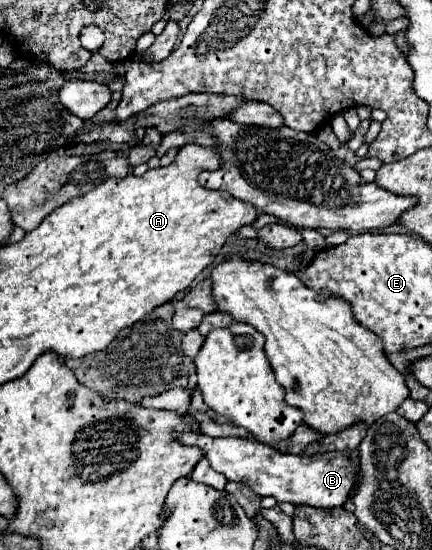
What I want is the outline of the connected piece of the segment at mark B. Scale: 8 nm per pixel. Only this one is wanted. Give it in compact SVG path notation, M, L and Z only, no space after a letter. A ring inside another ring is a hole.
M175 432L179 442L199 446L211 468L225 474L227 480L249 486L259 496L273 496L277 502L307 504L315 508L335 508L351 496L357 480L357 466L351 464L349 454L333 452L325 456L283 454L253 438L211 438L201 432Z

